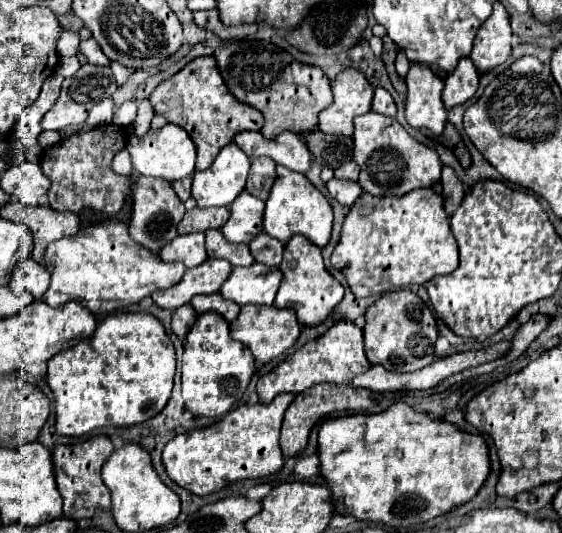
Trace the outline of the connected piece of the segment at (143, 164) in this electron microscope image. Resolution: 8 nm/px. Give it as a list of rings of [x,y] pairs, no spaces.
[[[166,123],[160,129],[150,129],[144,137],[132,137],[128,139],[126,149],[132,155],[132,167],[134,171],[148,175],[148,177],[162,177],[166,181],[176,181],[182,177],[188,177],[194,173],[196,163],[196,147],[190,135],[174,123]]]

